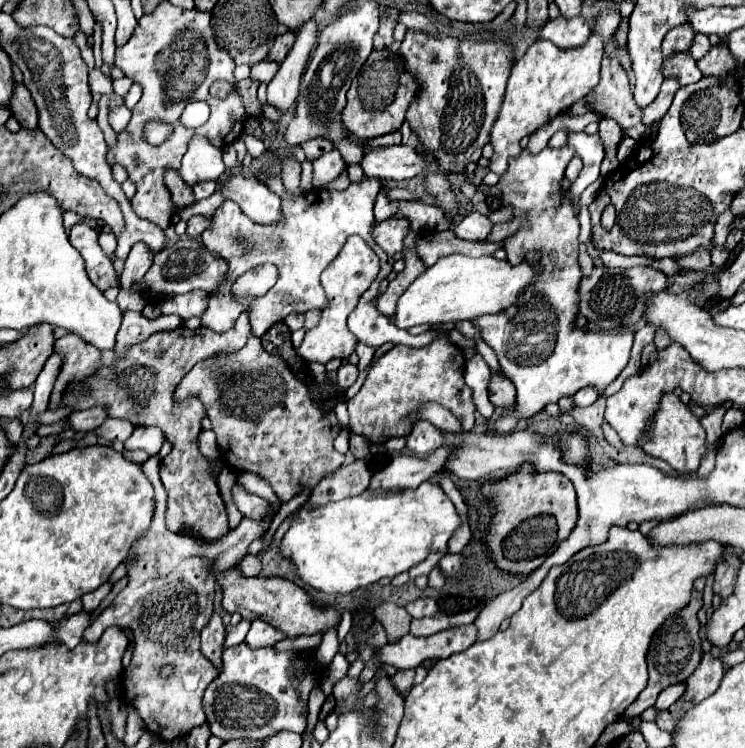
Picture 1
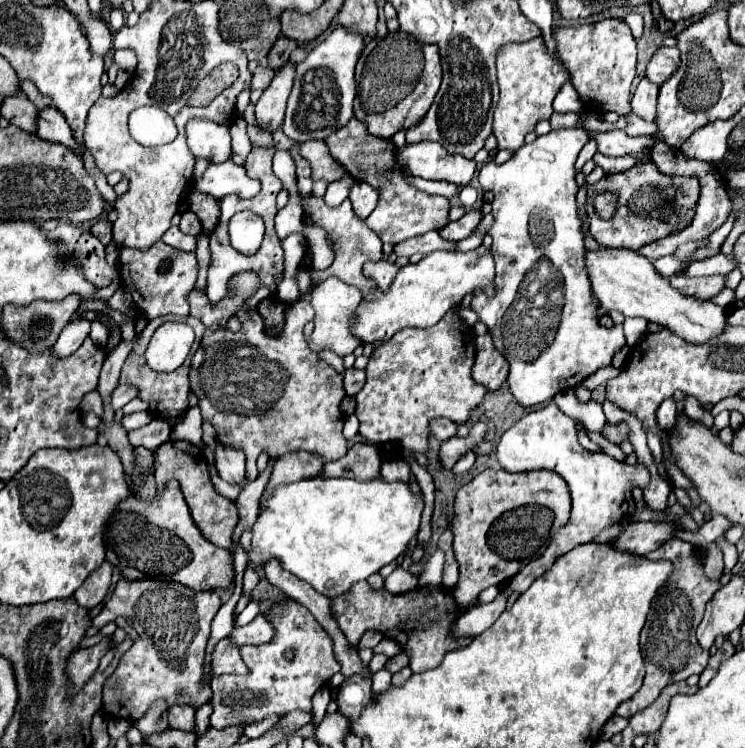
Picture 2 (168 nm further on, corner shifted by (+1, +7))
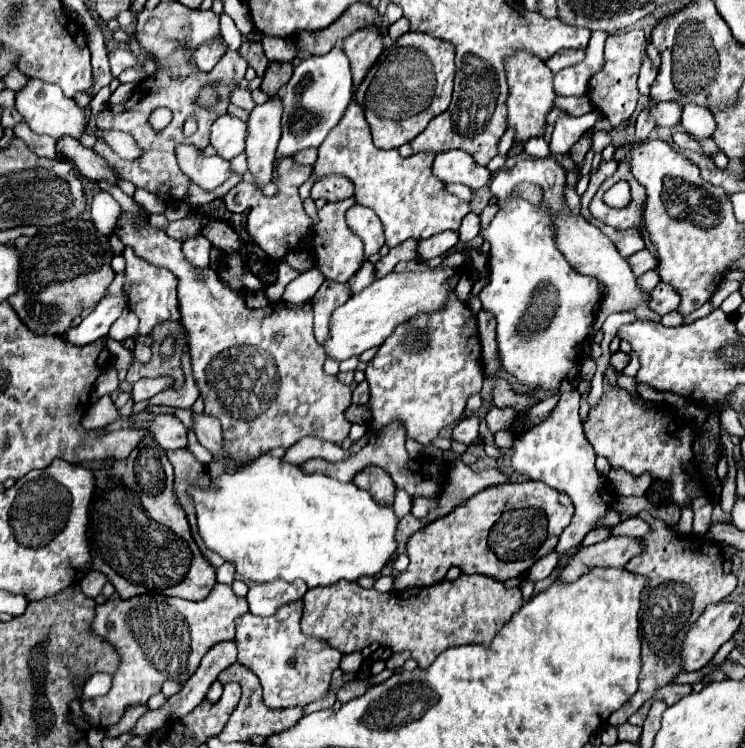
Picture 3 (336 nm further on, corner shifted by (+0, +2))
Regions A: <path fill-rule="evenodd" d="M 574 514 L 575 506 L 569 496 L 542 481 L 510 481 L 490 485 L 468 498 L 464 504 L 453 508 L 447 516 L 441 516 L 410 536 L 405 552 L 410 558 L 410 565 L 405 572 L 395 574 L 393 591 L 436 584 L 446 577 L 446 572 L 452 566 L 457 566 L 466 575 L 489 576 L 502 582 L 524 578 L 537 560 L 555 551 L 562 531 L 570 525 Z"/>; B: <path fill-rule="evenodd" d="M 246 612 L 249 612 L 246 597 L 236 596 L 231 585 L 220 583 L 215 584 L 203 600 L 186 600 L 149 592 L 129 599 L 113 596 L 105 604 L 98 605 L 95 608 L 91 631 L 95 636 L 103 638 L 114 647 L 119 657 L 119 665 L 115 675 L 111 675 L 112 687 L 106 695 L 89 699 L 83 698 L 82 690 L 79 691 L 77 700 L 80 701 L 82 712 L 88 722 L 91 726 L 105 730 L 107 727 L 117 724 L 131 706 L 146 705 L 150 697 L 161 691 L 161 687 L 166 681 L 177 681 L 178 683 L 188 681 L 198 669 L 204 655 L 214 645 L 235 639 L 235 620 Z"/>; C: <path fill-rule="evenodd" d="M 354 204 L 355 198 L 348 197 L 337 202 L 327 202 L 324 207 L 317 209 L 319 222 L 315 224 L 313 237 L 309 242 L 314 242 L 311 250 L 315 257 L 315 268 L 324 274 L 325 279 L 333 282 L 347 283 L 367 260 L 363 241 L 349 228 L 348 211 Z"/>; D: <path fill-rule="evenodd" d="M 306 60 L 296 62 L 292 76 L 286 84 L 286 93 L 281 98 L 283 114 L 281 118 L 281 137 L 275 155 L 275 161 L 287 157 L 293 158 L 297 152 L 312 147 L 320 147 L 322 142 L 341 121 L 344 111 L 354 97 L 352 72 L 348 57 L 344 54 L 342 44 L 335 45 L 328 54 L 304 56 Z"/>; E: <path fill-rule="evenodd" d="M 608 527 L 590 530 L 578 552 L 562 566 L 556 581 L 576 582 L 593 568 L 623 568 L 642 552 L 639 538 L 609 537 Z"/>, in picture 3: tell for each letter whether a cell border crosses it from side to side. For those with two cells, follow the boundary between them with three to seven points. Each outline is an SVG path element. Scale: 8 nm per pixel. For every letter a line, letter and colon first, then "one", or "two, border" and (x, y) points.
A: one
B: one
C: one
D: one
E: two, border (609, 537), (591, 545), (581, 546)

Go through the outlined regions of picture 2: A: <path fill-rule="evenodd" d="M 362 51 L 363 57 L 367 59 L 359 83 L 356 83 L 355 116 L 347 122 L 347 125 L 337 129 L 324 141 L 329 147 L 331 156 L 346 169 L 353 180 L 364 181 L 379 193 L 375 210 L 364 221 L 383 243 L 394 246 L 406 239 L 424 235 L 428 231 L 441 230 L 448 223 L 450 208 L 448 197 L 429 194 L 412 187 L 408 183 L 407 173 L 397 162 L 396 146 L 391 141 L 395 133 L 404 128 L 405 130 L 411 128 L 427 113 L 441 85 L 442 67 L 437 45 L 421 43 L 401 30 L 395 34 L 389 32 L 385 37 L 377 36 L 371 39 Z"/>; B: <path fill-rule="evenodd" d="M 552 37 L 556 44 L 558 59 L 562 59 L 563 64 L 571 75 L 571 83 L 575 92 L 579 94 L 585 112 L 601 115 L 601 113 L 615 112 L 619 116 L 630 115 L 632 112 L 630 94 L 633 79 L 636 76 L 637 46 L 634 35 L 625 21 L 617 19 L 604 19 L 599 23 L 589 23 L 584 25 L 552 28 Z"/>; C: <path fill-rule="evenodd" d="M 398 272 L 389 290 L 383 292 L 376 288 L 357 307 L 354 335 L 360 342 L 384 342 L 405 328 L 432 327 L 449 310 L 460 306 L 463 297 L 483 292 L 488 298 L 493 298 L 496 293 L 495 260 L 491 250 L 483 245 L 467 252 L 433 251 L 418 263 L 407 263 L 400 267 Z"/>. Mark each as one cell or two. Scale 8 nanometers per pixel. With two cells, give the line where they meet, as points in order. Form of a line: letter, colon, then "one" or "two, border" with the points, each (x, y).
A: two, border (353, 116), (362, 122), (371, 134), (390, 140)
B: one
C: one

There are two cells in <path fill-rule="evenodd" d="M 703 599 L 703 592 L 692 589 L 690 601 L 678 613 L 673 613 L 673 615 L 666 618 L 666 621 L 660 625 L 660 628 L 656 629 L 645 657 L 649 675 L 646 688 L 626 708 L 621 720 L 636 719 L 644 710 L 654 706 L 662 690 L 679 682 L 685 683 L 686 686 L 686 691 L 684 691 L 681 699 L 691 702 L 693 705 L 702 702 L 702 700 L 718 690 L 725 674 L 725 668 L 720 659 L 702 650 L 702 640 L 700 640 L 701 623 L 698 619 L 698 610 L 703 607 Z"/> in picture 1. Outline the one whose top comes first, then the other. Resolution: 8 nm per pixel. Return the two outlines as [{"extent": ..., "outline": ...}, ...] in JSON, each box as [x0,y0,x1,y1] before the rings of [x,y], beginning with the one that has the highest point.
[{"extent":[621,589,705,721],"outline":[[[692,589],[690,601],[678,613],[673,613],[673,615],[666,618],[660,628],[656,629],[645,657],[649,675],[646,688],[626,708],[621,720],[629,721],[639,717],[644,710],[654,706],[662,690],[679,682],[685,683],[685,680],[688,680],[688,677],[699,667],[705,654],[704,650],[702,650],[702,640],[700,640],[701,623],[698,619],[698,610],[703,607],[703,599],[703,592]]]},{"extent":[681,653,725,705],"outline":[[[705,653],[699,667],[685,680],[686,691],[681,699],[693,705],[702,702],[718,690],[724,674],[725,668],[720,659]]]}]

